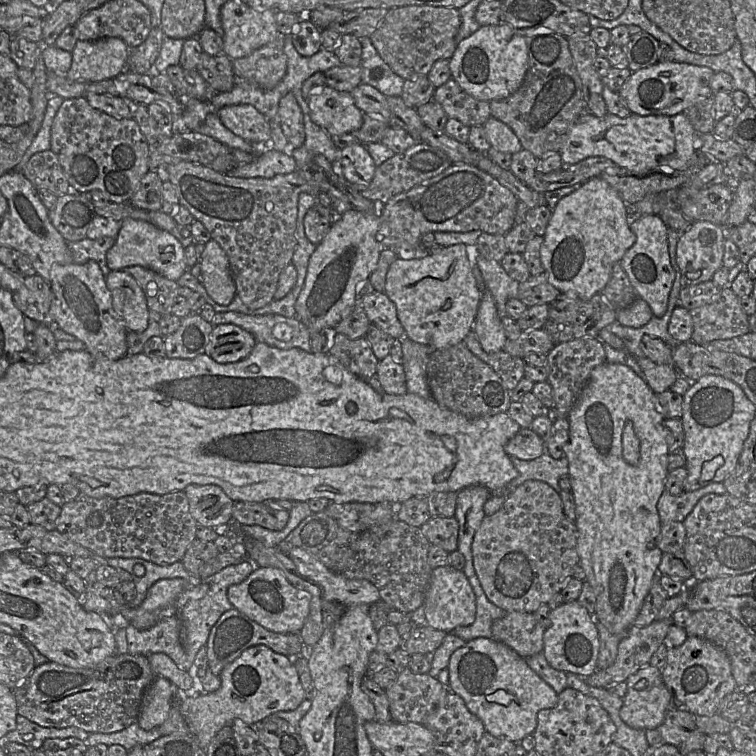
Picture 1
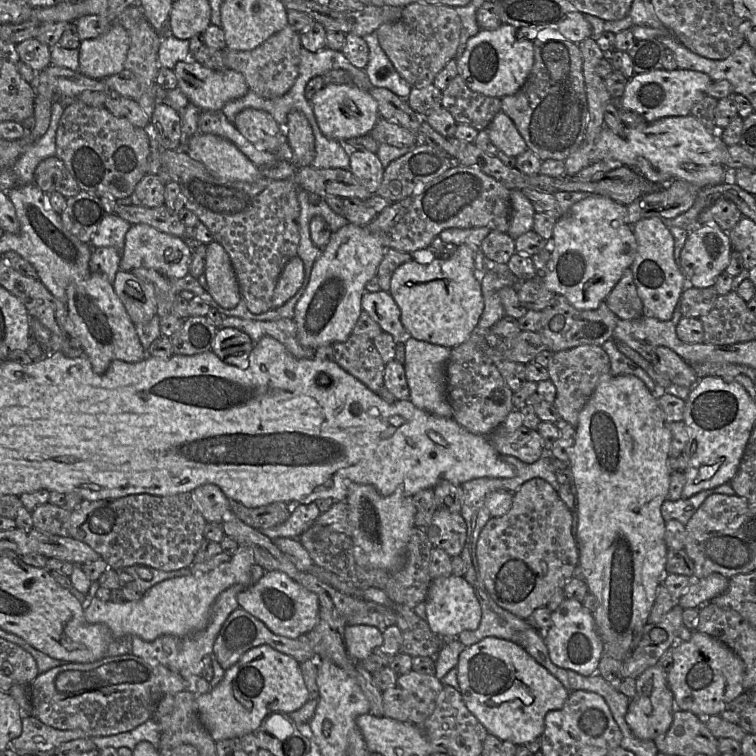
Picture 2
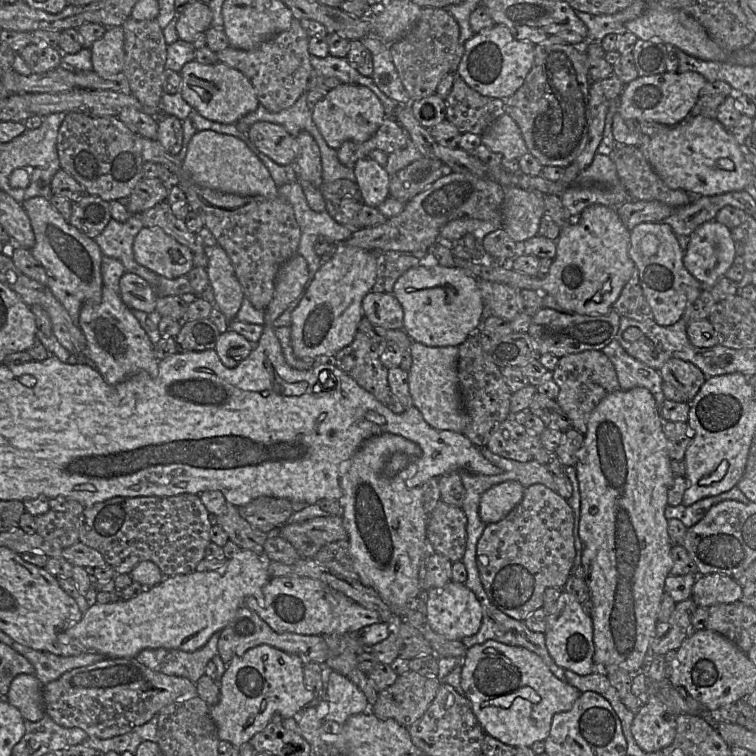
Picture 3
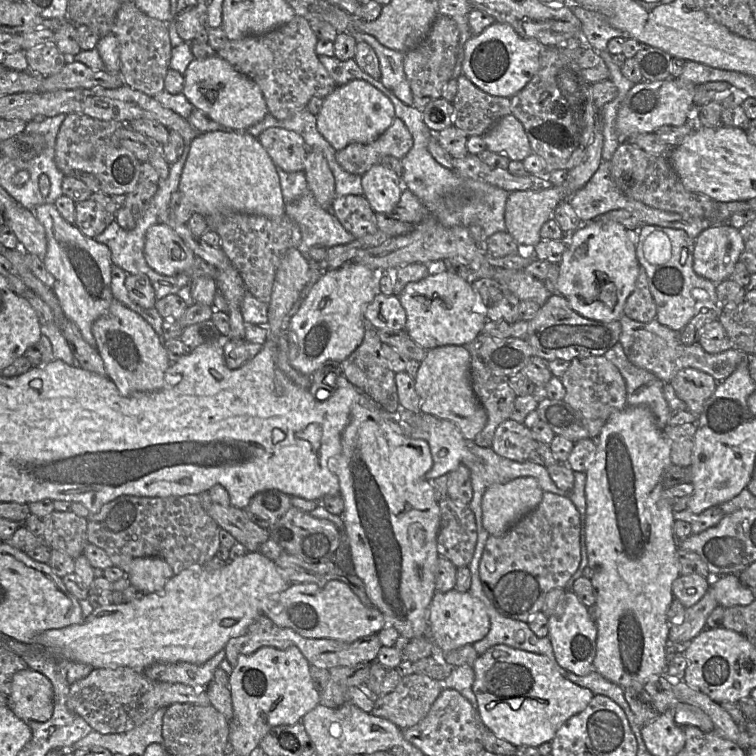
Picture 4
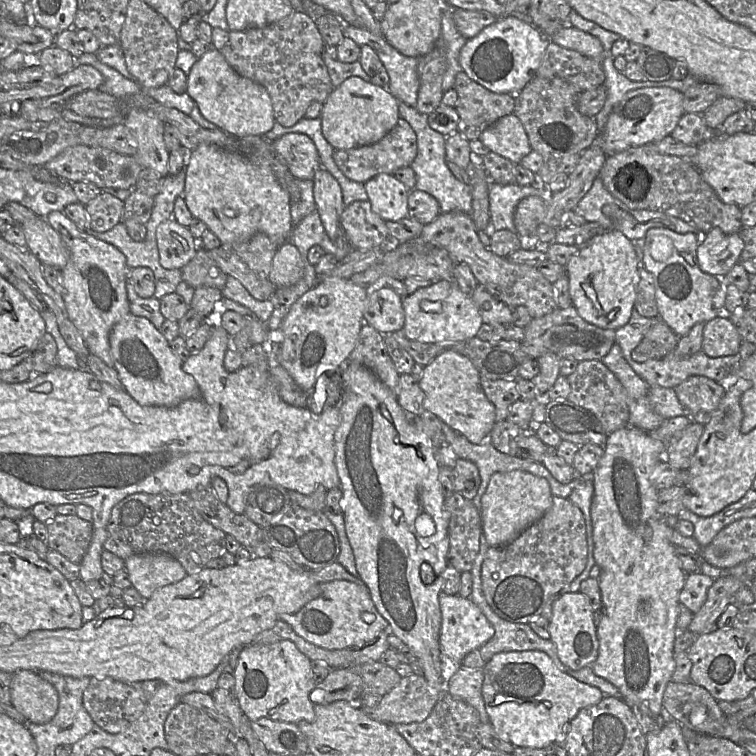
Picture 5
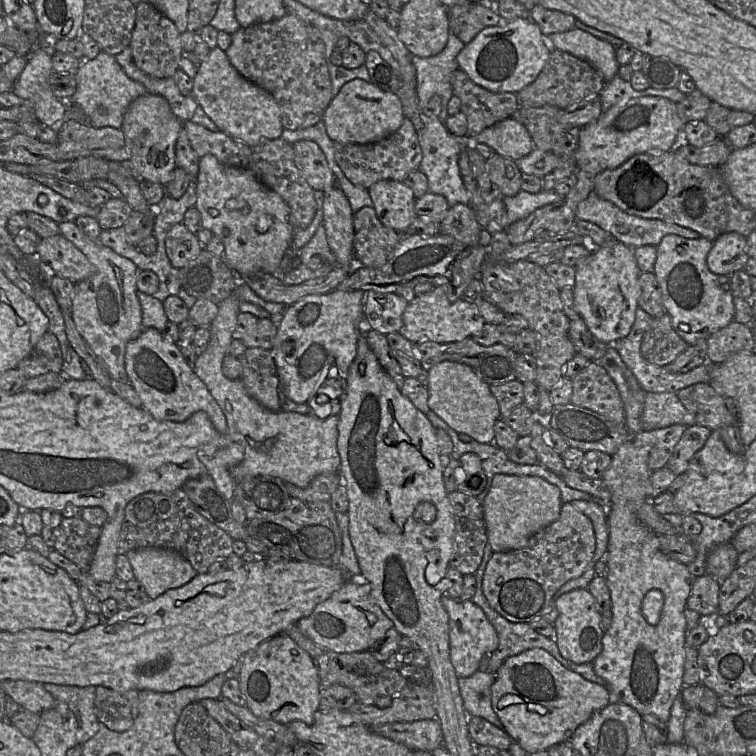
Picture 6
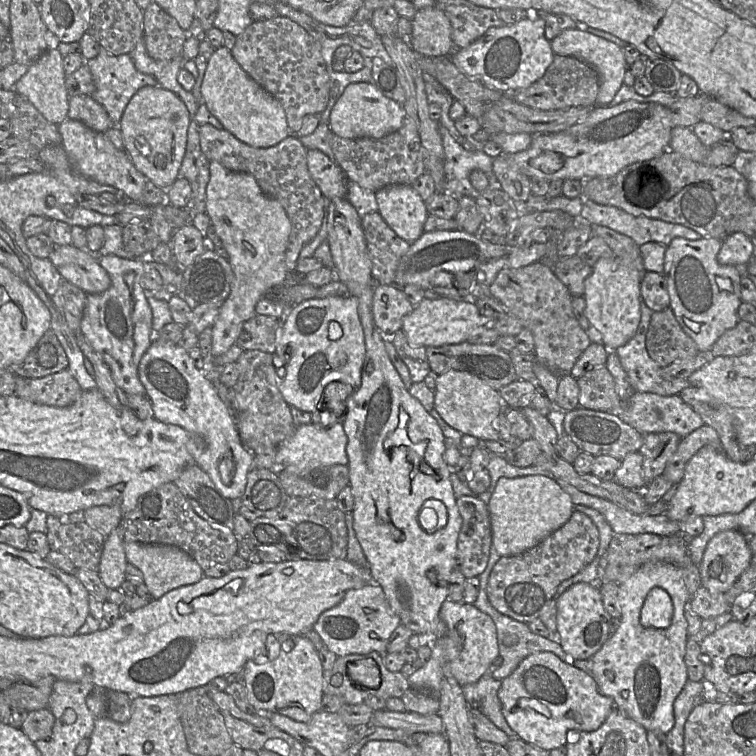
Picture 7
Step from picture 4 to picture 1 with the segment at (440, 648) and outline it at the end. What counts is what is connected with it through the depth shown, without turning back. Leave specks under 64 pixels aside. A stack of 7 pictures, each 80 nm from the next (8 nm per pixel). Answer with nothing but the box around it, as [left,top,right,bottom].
[423,565,476,633]

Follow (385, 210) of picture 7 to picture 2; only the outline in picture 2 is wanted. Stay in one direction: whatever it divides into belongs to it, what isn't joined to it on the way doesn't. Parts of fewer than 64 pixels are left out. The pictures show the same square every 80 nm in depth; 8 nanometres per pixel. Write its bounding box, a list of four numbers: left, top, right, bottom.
[349,150,385,195]

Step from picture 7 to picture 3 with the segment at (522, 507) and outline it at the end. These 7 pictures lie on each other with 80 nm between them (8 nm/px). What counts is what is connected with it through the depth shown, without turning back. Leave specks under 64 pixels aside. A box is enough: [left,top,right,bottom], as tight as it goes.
[479,480,524,524]

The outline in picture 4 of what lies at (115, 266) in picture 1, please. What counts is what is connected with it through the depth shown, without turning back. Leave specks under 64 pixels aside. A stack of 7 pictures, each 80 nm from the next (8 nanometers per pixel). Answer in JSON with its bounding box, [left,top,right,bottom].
[144,224,196,276]

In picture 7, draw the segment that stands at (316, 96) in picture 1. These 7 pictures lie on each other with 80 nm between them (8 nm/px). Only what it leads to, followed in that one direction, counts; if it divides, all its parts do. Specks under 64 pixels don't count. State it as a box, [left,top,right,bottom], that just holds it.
[328,82,406,139]

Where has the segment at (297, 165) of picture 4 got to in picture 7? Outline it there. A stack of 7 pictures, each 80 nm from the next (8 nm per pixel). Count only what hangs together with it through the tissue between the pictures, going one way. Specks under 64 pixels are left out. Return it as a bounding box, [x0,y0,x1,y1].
[307,149,347,200]

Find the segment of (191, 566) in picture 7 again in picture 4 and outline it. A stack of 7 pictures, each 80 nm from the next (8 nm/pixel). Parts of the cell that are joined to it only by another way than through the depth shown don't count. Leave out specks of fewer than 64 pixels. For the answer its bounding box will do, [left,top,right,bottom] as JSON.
[127,557,175,594]

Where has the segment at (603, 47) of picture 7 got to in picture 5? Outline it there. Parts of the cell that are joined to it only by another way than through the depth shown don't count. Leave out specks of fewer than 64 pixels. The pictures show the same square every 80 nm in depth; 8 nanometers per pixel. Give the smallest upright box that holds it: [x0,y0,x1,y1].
[547,23,604,61]

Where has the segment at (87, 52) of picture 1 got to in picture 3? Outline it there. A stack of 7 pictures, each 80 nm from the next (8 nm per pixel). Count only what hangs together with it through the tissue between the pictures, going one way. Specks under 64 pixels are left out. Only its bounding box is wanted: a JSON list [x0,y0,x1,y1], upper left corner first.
[90,26,125,76]

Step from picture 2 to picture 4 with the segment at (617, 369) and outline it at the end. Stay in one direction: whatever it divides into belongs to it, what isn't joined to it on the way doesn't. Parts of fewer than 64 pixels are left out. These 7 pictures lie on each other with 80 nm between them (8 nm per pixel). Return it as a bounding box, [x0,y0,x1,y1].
[604,342,669,430]

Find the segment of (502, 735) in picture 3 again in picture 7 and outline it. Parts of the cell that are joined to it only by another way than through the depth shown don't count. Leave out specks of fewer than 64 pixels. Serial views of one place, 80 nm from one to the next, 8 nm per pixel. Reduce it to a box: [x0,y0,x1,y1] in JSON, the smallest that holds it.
[498,652,616,751]

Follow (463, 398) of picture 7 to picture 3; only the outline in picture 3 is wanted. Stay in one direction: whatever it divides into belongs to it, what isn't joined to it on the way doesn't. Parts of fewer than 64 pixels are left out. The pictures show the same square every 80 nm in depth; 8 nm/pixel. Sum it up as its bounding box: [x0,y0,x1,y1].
[408,342,469,434]

